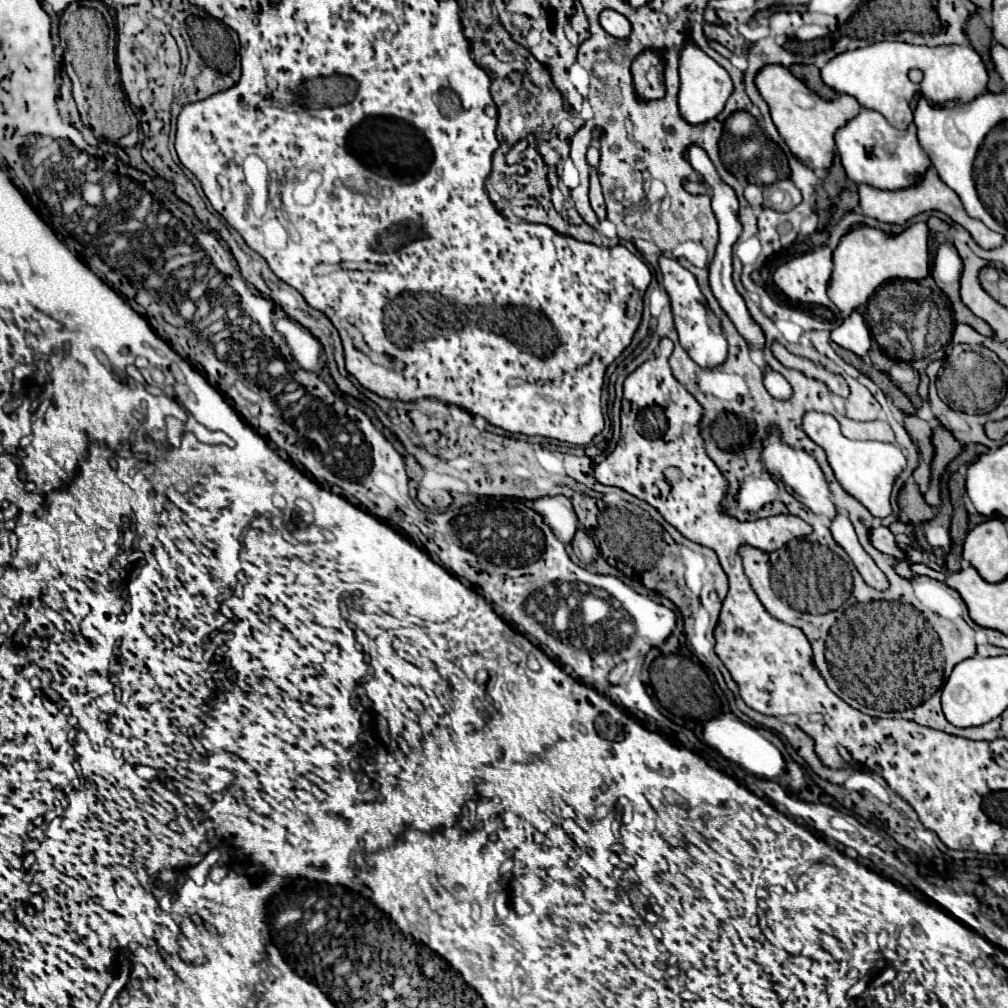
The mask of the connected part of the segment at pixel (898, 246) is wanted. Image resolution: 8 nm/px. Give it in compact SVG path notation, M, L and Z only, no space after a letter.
M915 223L897 237L887 237L883 231L865 225L853 227L853 231L841 239L833 253L835 269L827 289L829 299L839 307L843 315L851 315L867 303L879 285L891 279L925 279L931 271L929 235L927 223Z

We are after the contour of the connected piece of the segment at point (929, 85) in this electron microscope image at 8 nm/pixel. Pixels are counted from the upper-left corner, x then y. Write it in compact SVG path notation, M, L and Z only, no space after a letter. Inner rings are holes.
M881 41L863 49L845 51L833 57L823 69L821 77L825 85L835 89L837 93L847 93L859 101L861 107L879 111L893 127L907 129L913 121L913 111L909 101L921 93L932 99L936 105L947 101L973 101L977 95L985 91L987 85L987 69L981 57L973 47L949 45L949 47L921 47L909 43L891 43ZM911 69L921 69L924 78L920 83L909 79Z

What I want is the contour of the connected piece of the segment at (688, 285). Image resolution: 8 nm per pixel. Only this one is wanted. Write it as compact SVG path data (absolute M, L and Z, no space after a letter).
M659 257L659 267L663 273L663 285L665 291L671 297L671 307L673 307L673 317L675 317L675 329L679 333L679 341L683 345L683 349L689 353L689 357L699 365L699 367L719 367L725 363L727 359L727 341L721 333L721 323L719 319L713 315L713 311L709 309L695 277L681 267L675 259L667 259L667 257Z

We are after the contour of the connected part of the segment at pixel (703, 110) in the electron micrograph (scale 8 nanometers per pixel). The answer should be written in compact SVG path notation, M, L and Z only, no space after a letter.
M687 41L681 51L679 75L681 75L681 91L677 101L679 113L681 119L689 125L701 125L707 123L709 119L715 119L723 111L729 95L735 91L729 73L719 63L715 63L709 55L705 55L699 47L695 47L691 41Z

